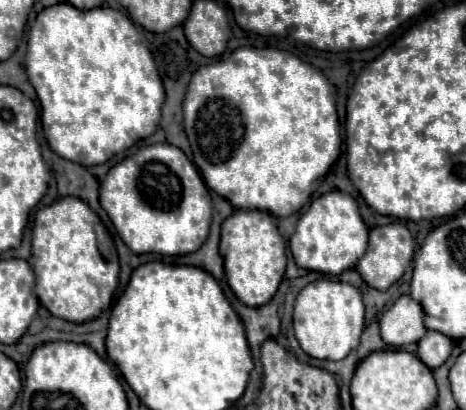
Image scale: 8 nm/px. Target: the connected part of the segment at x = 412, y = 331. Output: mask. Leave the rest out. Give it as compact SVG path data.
M401 296L393 306L381 316L381 338L389 346L405 346L419 342L427 332L423 324L423 310L411 296Z

